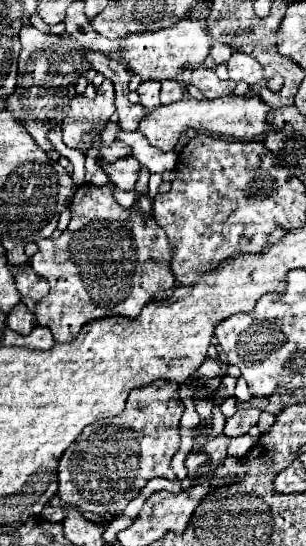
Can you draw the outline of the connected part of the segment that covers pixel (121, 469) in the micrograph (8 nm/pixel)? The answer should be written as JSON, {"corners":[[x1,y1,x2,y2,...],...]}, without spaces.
{"corners":[[153,382,153,386,145,386,141,390,133,390,129,394,129,402,125,410,115,416,107,418,103,424,93,424,83,430,83,434,69,446,69,450,63,452,59,458,59,490,57,496,71,506,77,506,81,510,89,510,95,514,121,514,125,506,137,498,137,494,143,490,143,486,151,478,167,478,177,480,171,458,175,452,179,452,179,418,183,414,185,406,179,396,179,386,175,382]]}

